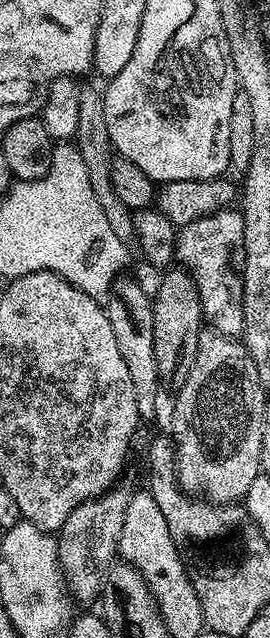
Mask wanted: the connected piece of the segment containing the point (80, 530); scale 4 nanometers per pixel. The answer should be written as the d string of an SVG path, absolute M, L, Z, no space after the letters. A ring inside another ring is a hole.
M115 487L85 501L62 524L58 543L58 561L66 577L66 587L75 602L94 601L101 595L108 574L119 556L120 531L124 531L124 515L128 515L131 490Z

